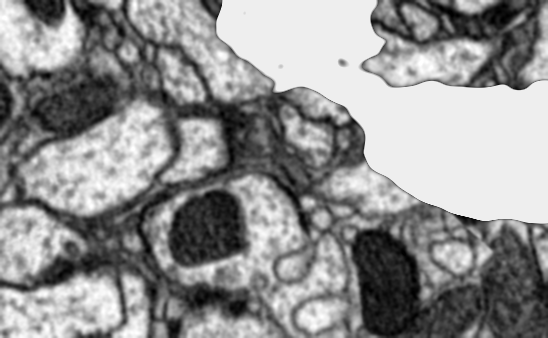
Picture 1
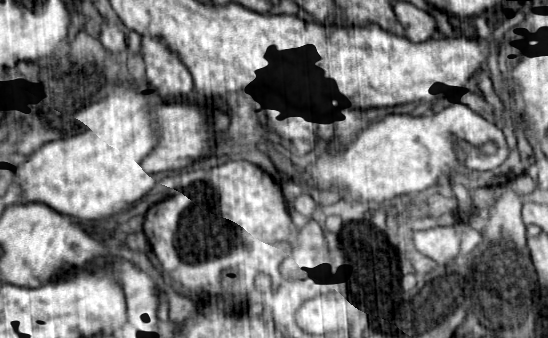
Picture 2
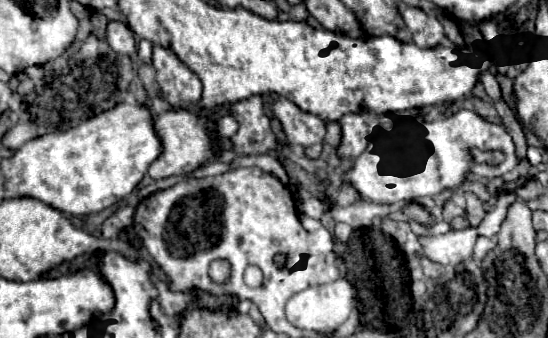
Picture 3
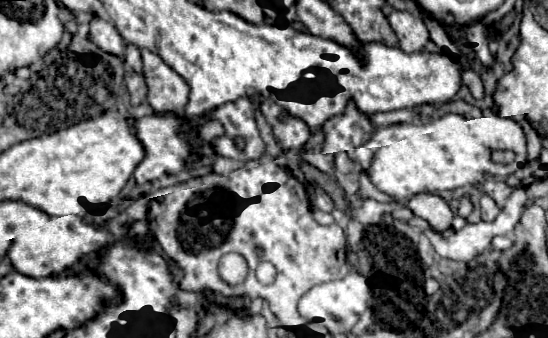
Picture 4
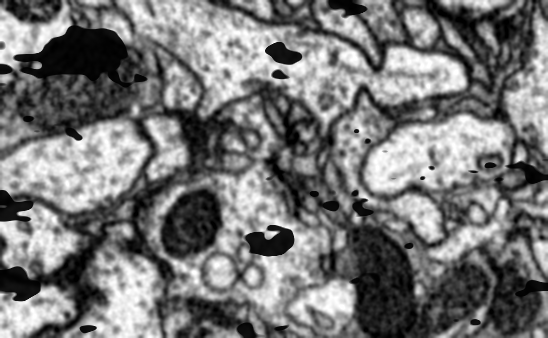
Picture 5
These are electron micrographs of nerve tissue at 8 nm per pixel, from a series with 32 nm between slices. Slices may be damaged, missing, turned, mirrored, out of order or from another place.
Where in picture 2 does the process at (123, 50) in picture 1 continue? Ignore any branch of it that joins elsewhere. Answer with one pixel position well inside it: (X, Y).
(111, 37)

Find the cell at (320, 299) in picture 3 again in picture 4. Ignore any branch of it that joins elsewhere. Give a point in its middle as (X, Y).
(339, 305)

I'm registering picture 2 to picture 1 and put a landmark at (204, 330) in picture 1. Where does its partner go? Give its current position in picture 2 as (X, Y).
(208, 330)

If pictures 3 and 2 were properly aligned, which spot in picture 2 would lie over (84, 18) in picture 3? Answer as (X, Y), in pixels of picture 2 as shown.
(74, 12)

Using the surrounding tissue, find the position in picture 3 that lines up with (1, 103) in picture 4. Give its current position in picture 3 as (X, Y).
(14, 100)

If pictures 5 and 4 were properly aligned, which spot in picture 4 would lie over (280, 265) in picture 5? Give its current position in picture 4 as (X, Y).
(293, 262)

